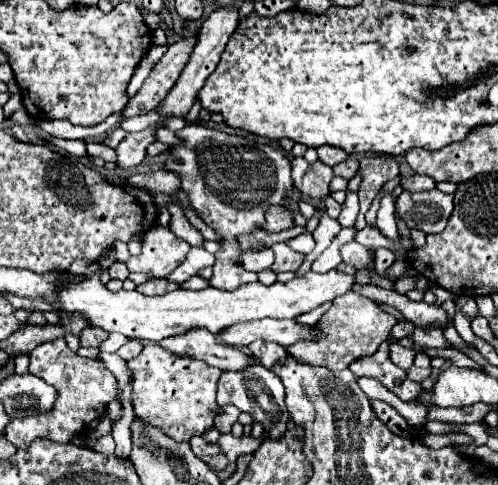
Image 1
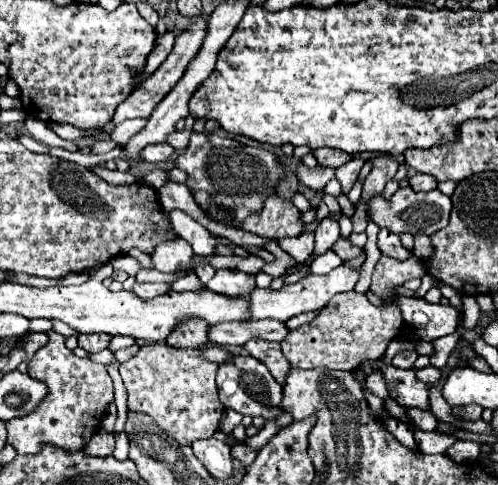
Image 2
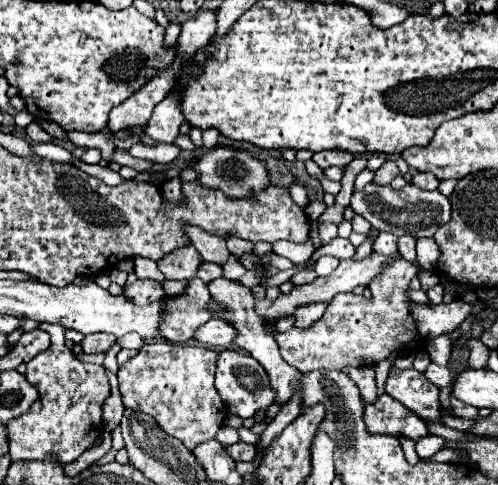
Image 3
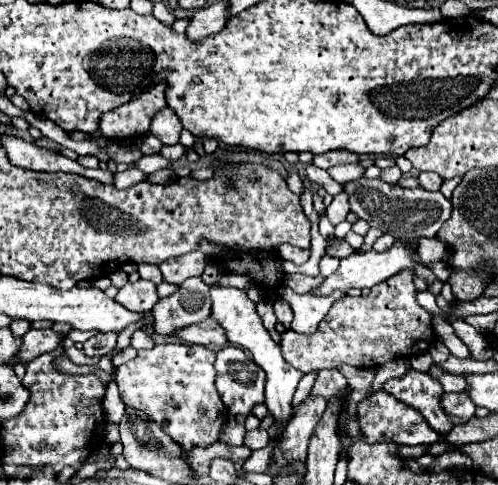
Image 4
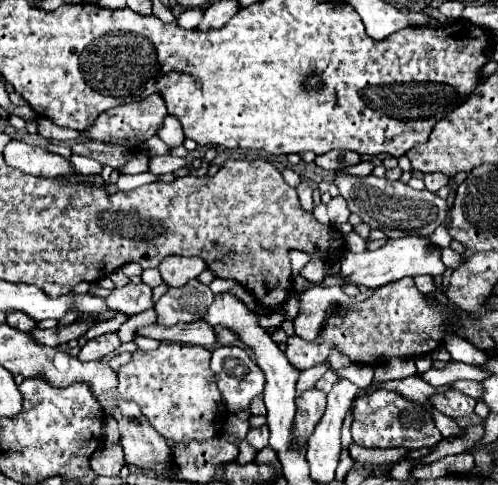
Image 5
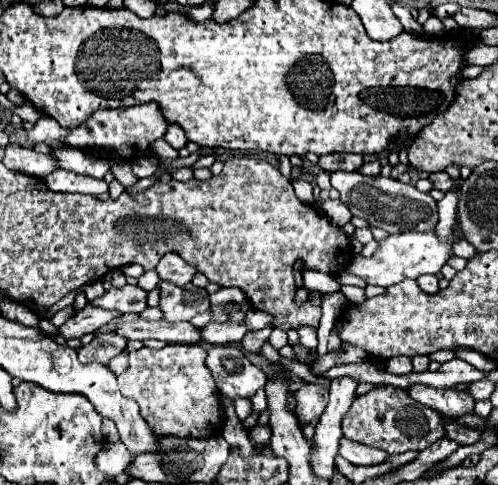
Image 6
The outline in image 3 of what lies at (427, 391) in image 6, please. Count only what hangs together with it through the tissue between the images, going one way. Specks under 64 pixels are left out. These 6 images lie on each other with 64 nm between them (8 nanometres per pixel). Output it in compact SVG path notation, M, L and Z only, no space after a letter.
M450 396L450 410L458 418L468 418L468 420L476 420L478 418L478 408L462 404L460 400L452 400L452 396Z

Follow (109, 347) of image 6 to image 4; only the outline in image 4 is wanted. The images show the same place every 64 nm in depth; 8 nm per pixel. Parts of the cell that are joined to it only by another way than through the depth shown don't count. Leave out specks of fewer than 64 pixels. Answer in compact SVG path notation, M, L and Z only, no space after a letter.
M100 332L98 336L84 342L82 352L86 356L104 356L104 354L108 354L108 352L112 352L116 348L116 338L118 338L116 332L104 332L104 334Z

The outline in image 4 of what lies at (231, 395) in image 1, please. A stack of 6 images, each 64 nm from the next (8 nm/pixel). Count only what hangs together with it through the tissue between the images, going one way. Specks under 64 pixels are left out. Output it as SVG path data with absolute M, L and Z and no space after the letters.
M236 346L220 348L216 352L214 368L216 368L216 388L230 414L250 414L256 404L264 402L264 382L266 382L264 370L256 366L254 360L242 348Z

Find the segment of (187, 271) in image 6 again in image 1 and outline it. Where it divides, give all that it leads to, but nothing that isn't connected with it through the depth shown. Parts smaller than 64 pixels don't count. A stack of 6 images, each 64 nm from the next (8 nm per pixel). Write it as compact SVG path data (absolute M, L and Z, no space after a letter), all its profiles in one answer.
M154 226L144 236L144 246L138 256L130 256L124 264L130 272L148 272L164 278L174 272L186 258L190 244L180 240L166 226Z

